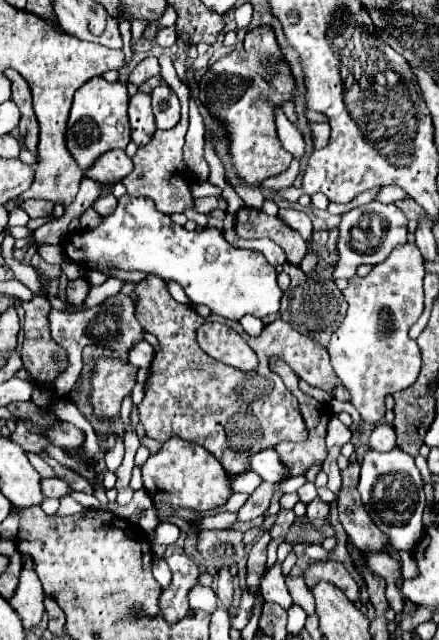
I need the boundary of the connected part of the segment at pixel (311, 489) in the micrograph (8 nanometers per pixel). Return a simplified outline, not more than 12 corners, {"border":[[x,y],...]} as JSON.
{"border":[[303,484],[297,490],[301,502],[309,504],[315,496],[315,484]]}

